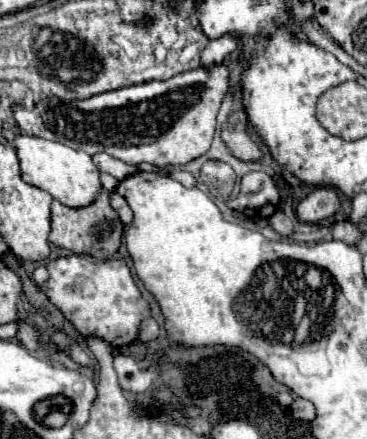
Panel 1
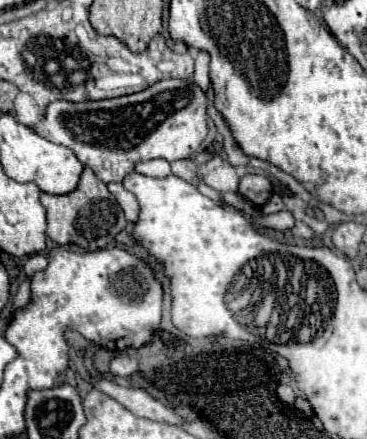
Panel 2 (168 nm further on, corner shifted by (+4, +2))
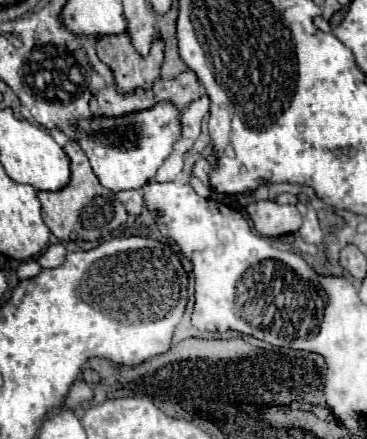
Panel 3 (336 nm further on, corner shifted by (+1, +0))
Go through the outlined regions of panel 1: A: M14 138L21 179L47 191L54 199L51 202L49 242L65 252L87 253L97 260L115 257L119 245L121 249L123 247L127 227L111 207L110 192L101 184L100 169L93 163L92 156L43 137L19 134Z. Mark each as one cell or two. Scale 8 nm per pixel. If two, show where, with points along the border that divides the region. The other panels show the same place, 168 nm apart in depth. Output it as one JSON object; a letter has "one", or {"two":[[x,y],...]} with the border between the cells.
{"A":{"two":[[103,188],[98,191],[91,202],[83,206],[68,206],[56,199],[54,200]]}}

